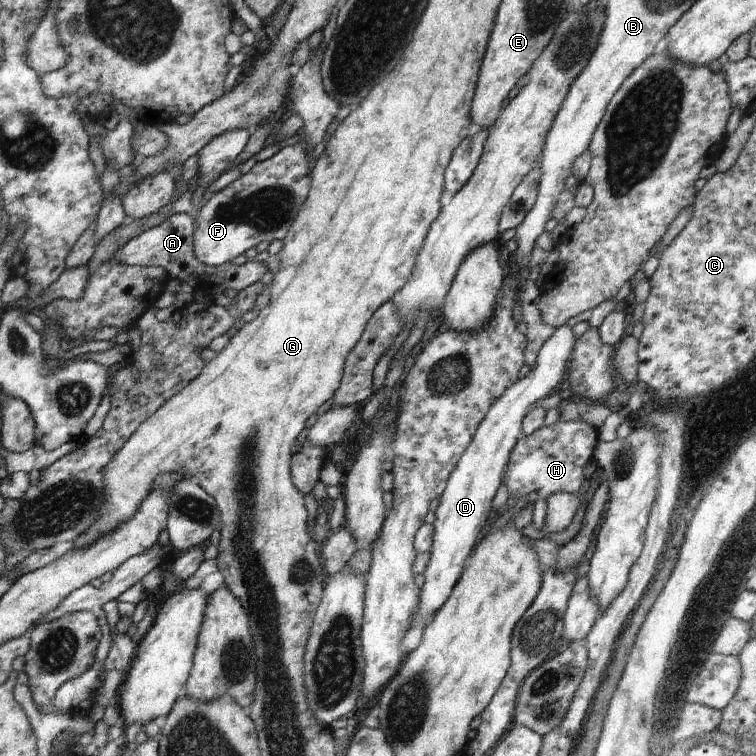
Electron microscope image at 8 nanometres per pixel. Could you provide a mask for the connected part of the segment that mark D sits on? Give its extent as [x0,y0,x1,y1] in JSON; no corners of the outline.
[410,325,576,628]

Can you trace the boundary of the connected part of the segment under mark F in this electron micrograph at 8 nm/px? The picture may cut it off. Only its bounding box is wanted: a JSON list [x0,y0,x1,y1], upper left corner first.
[194,144,311,266]

